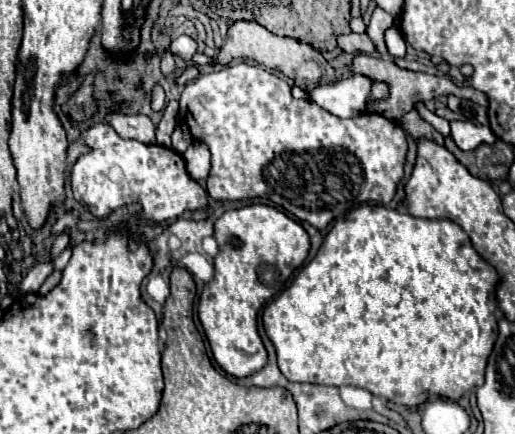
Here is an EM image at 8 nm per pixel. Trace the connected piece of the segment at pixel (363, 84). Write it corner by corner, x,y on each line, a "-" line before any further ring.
353,74
347,80
317,86
313,90
301,90
299,86
291,86
291,94
295,98
309,98
339,118
351,118
365,112
365,102
369,98
371,86
373,80
369,76

